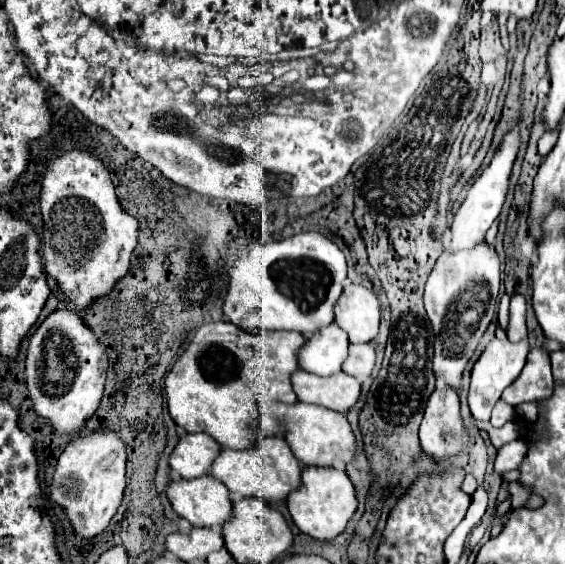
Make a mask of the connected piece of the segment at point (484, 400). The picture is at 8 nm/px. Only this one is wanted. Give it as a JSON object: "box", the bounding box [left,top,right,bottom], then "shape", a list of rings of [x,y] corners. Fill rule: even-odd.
{"box":[468,340,528,422],"shape":[[[490,340],[490,344],[484,348],[484,352],[480,354],[480,358],[476,360],[472,374],[470,374],[470,390],[468,390],[468,406],[474,418],[488,422],[490,420],[490,412],[494,408],[494,404],[498,402],[500,394],[504,392],[506,386],[510,386],[514,382],[514,378],[520,374],[520,370],[524,368],[526,362],[526,354],[528,354],[528,340],[520,340],[520,342],[508,342],[508,340]]]}

